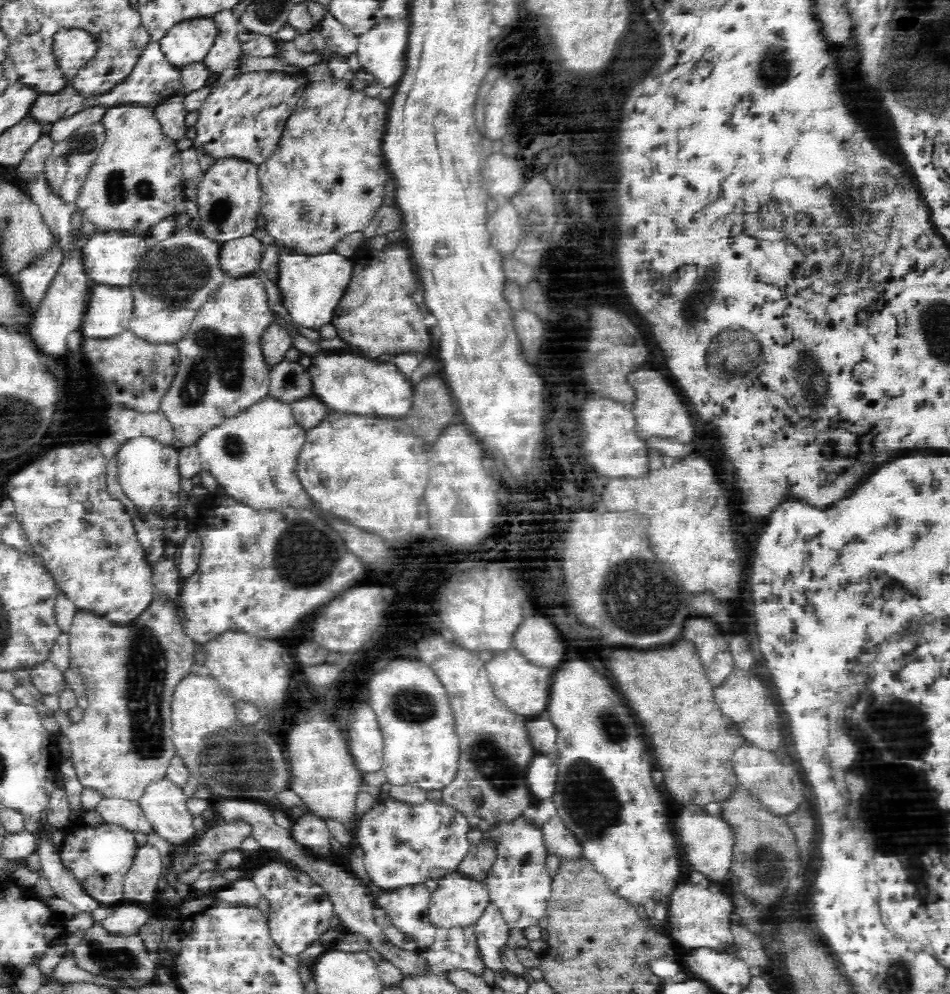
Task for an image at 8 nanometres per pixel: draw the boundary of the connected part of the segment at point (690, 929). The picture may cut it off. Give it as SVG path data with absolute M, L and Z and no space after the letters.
M680 884L670 896L670 936L682 948L711 948L715 951L733 947L731 926L735 923L730 916L734 914L734 905L724 892L702 887L700 884Z

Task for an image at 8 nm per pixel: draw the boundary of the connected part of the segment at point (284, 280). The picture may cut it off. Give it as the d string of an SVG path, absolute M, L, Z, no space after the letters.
M282 250L278 262L277 287L283 307L292 320L304 328L317 331L330 324L334 310L353 275L354 262L336 251L308 256Z

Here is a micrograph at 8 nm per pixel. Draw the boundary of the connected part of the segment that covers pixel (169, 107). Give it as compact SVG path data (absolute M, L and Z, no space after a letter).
M178 94L174 98L168 98L166 103L154 111L158 122L161 124L162 132L176 142L186 138L186 131L189 129L184 123L188 114L183 106L184 97L184 94Z

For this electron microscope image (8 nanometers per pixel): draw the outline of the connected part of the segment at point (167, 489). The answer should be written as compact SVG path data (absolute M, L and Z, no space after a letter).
M135 436L125 440L117 452L119 483L124 494L142 513L156 512L167 517L171 513L185 514L190 520L197 516L197 504L180 487L177 448L162 444L150 436Z

